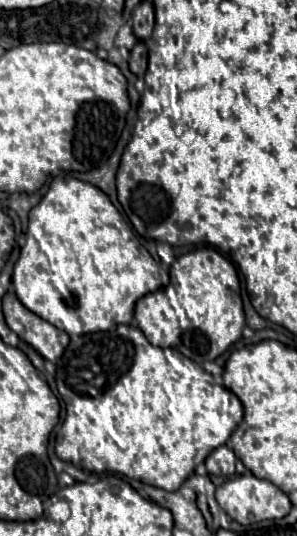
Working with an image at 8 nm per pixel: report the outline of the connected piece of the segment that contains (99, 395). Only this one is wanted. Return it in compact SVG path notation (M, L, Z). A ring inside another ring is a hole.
M126 324L126 326L118 326L114 332L94 332L94 334L86 334L86 336L78 336L74 340L70 340L64 356L58 360L58 372L56 372L56 386L58 392L66 404L66 418L58 430L55 438L55 453L60 460L70 462L82 470L88 472L116 472L116 474L124 474L128 478L140 480L144 484L150 486L158 486L162 490L178 490L182 486L182 482L194 472L194 468L198 464L202 464L206 460L206 456L218 448L224 446L226 440L230 438L230 434L234 432L234 428L242 422L242 402L224 386L216 384L214 378L196 362L186 358L175 348L156 348L152 346L146 336L142 334L140 328Z

